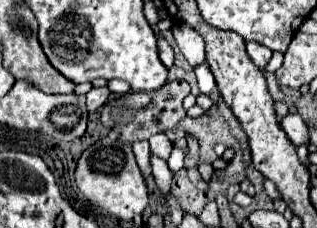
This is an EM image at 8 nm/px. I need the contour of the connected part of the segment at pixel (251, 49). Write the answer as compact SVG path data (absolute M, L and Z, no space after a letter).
M247 42L247 54L253 60L253 64L261 70L265 70L267 62L271 60L271 50L259 42Z

